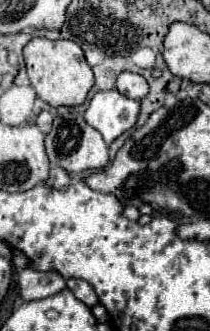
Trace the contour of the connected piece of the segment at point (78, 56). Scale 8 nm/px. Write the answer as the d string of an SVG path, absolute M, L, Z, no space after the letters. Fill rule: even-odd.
M34 37L24 47L24 61L36 95L52 107L82 105L88 97L90 87L94 85L94 75L84 59L84 51L74 41L50 41L44 37Z

